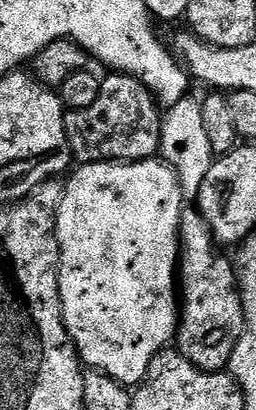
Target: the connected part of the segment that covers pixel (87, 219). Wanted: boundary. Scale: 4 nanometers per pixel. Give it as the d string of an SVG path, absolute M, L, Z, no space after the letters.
M159 157L154 159L142 159L136 163L84 163L76 166L70 172L71 180L66 180L63 188L63 200L59 206L57 213L57 237L59 238L59 292L61 293L61 305L63 306L63 320L67 326L67 332L71 335L71 342L75 345L75 350L79 352L79 358L88 368L103 371L109 377L113 377L117 382L124 385L138 385L147 377L147 370L151 368L153 357L157 357L157 353L164 350L168 346L167 343L176 338L177 328L179 326L179 312L181 310L180 300L177 298L177 268L179 265L179 222L181 221L181 213L185 206L185 200L182 197L182 187L179 184L178 177L175 176L174 169L169 164L164 163Z

